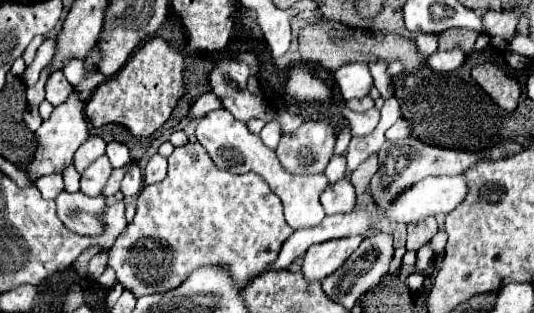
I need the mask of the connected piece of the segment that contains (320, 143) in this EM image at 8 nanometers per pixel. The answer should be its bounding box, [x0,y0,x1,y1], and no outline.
[276,120,336,175]

